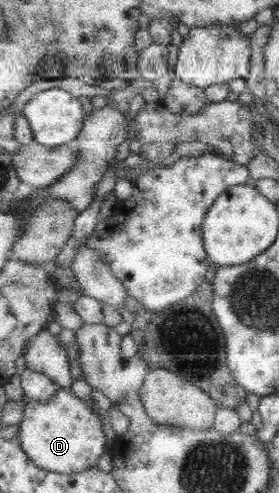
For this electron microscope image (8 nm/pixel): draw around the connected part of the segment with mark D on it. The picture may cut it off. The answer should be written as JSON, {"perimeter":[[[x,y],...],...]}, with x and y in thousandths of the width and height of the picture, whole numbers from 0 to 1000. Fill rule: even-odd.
{"perimeter":[[[222,785],[179,811],[100,809],[65,880],[111,933],[143,949],[197,961],[290,959],[344,947],[387,901],[344,834],[330,834],[247,787]]]}

